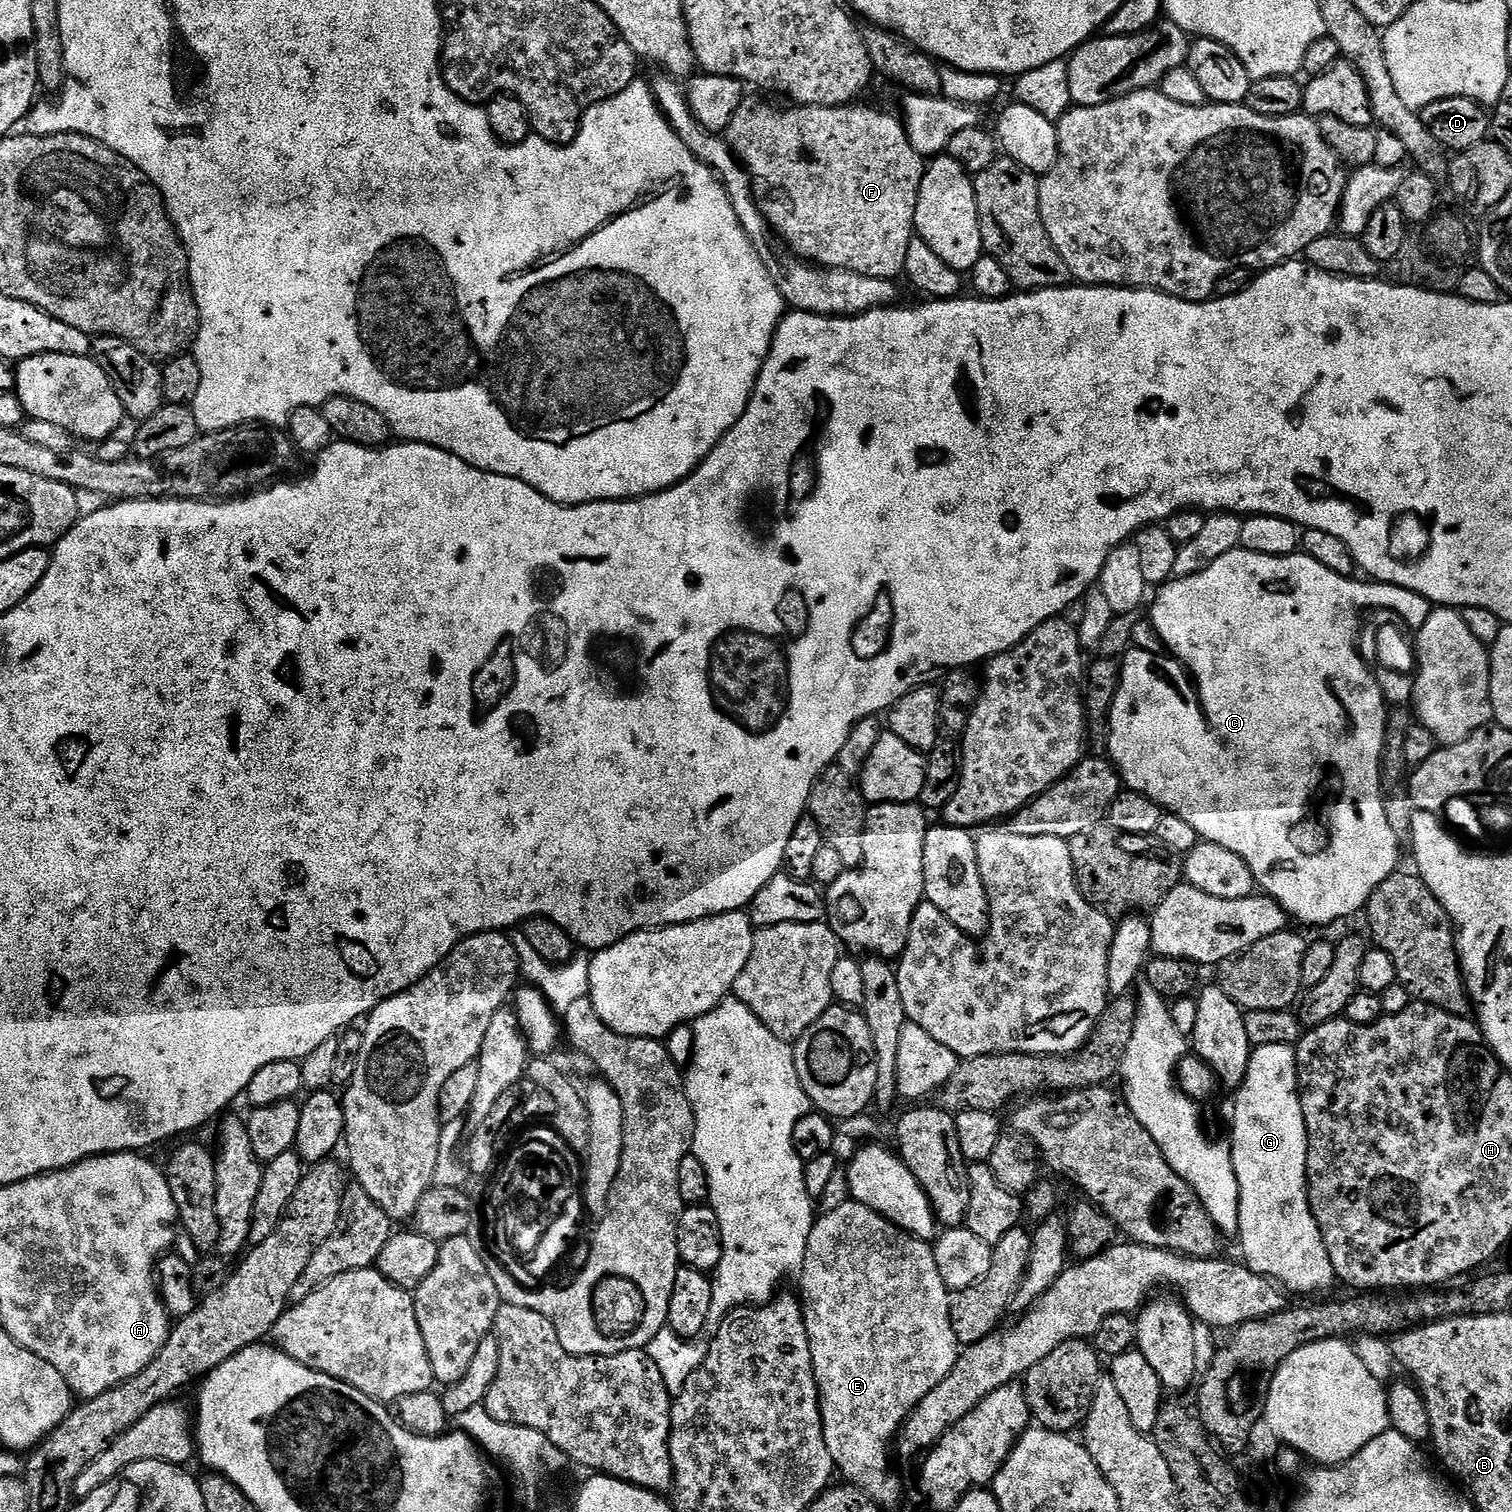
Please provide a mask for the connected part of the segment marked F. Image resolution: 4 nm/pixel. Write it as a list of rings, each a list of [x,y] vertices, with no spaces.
[[[746,98],[738,106],[734,118],[726,129],[726,139],[729,148],[736,154],[737,160],[744,165],[748,176],[752,180],[752,198],[756,202],[758,210],[764,216],[768,227],[781,241],[788,243],[787,251],[793,256],[799,256],[801,260],[808,261],[822,268],[841,268],[847,272],[857,272],[867,276],[883,276],[896,278],[903,273],[906,266],[906,249],[914,239],[916,227],[916,199],[920,189],[920,179],[924,176],[926,167],[925,157],[914,150],[910,138],[904,129],[904,121],[899,115],[892,112],[883,112],[880,108],[871,108],[864,102],[843,104],[837,108],[809,108],[807,106],[788,106],[781,112],[776,112],[772,104],[764,100],[752,100]]]

